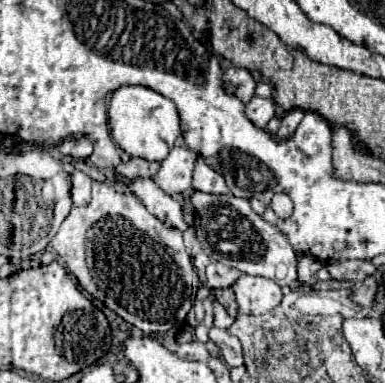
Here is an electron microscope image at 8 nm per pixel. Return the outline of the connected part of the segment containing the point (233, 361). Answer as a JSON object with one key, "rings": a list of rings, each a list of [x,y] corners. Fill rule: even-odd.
{"rings":[[[211,327],[209,331],[209,339],[219,345],[221,353],[223,353],[223,359],[229,367],[239,367],[243,365],[243,353],[241,353],[241,343],[237,337],[229,335],[227,331],[223,329],[217,329],[217,327]]]}

